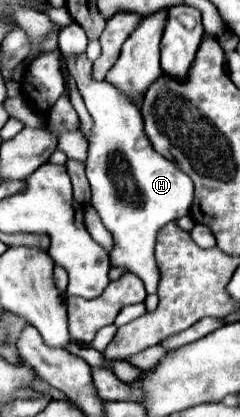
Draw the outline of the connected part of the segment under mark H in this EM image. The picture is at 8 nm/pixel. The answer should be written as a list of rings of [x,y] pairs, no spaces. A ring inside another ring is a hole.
[[[78,55],[68,63],[70,75],[74,77],[84,103],[94,117],[94,129],[90,135],[86,177],[92,187],[92,207],[98,211],[104,227],[114,237],[114,249],[110,261],[114,267],[126,267],[138,275],[148,293],[156,293],[158,265],[154,261],[156,233],[170,221],[176,221],[190,213],[194,183],[182,173],[172,161],[152,149],[144,133],[140,109],[130,105],[118,89],[106,81],[98,83],[92,79],[90,61],[86,55]]]

